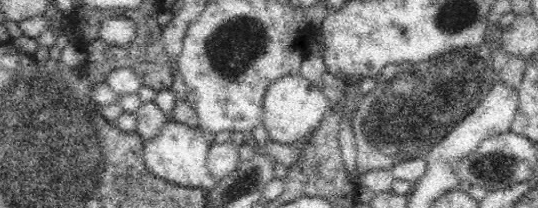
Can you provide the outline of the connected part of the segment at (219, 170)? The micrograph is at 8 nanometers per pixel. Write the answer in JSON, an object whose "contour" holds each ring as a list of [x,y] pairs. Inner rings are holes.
{"contour":[[[231,140],[223,144],[217,143],[208,150],[208,171],[213,177],[214,184],[232,175],[239,163],[238,148]]]}

